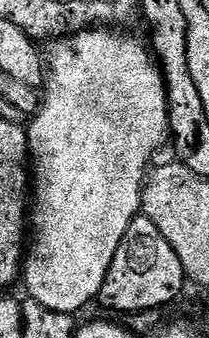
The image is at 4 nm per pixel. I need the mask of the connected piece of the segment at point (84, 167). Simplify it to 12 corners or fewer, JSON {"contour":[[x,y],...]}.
{"contour":[[138,37],[49,46],[29,300],[97,298],[170,137]]}

